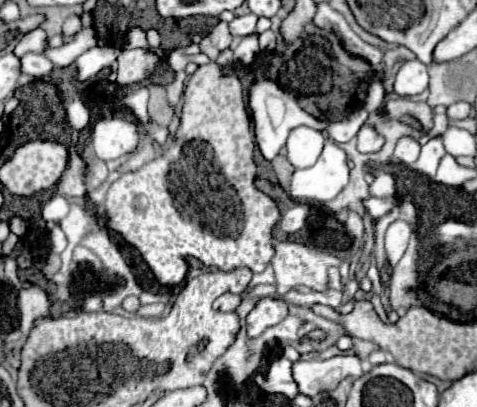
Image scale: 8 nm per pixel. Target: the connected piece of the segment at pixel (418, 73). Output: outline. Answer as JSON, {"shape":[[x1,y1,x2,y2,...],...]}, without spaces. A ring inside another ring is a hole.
{"shape":[[420,60,406,62,406,66,398,70,398,76,400,74,406,74,408,78,402,82,398,78,398,82,394,84,394,92,400,92,402,96,416,96,428,88,428,70,426,66,422,66]]}

